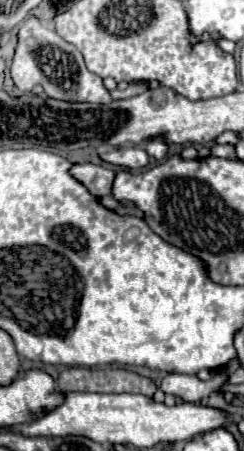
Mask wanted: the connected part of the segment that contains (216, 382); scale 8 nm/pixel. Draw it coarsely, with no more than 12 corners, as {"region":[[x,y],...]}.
{"region":[[224,373],[210,381],[196,375],[166,375],[164,393],[198,403],[214,389],[222,387]]}

